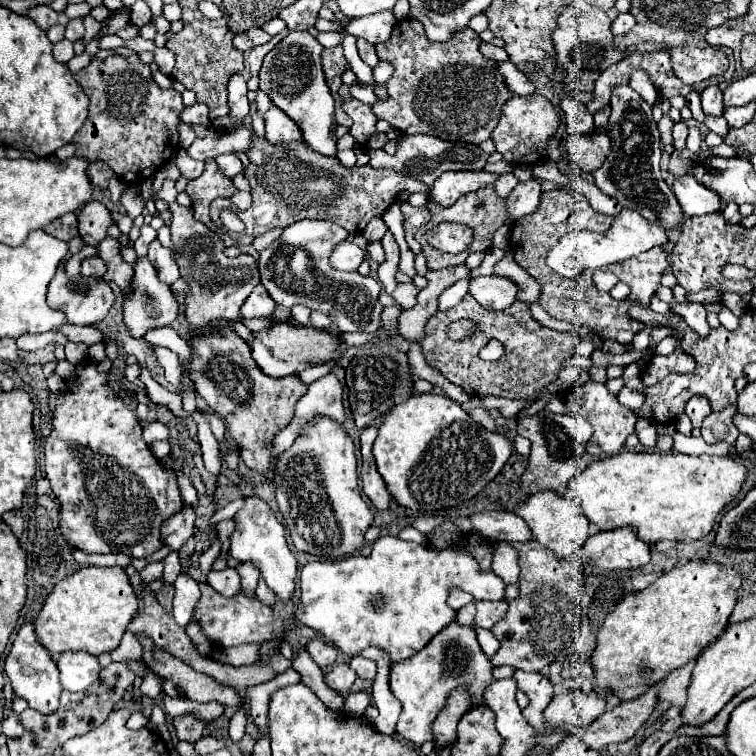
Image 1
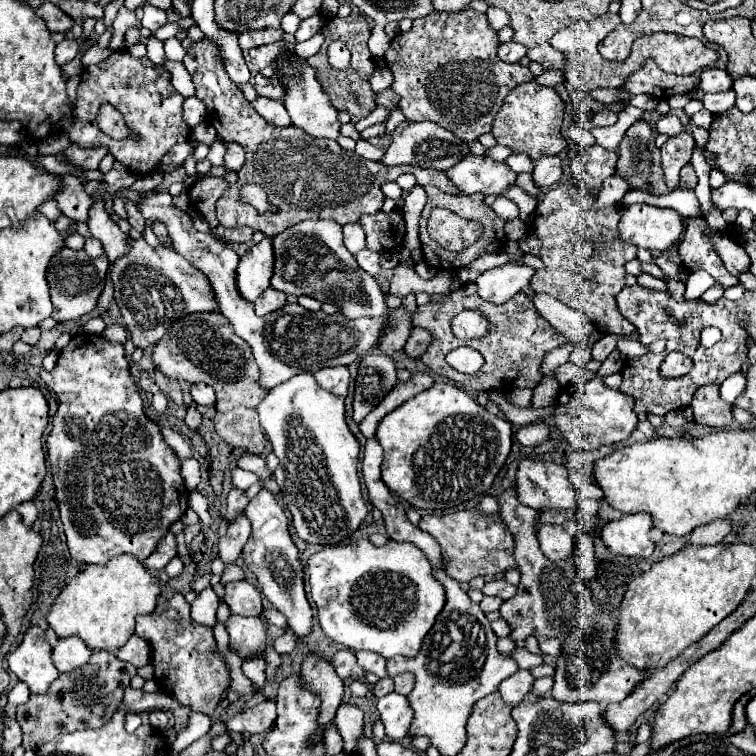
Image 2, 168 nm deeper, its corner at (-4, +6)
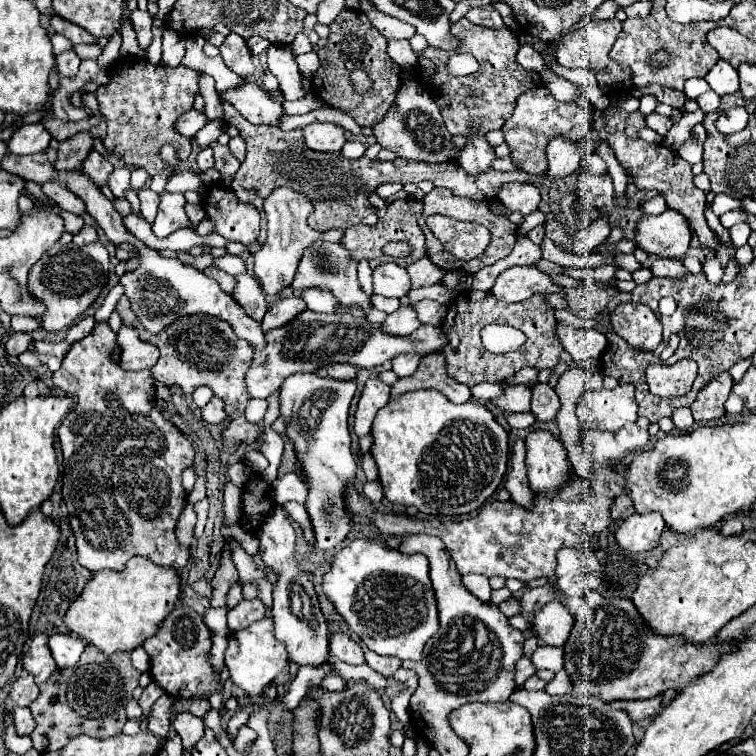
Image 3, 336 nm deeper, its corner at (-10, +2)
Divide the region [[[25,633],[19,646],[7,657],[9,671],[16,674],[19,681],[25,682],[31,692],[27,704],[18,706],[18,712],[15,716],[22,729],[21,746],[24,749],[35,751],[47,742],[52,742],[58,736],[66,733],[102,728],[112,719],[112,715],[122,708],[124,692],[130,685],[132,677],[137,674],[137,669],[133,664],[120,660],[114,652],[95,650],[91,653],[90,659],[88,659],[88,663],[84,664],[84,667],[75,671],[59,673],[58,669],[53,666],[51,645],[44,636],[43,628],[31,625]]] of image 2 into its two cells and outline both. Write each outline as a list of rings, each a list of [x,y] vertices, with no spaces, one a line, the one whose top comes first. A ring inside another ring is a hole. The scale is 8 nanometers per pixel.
[[[31,625],[25,633],[19,646],[9,653],[7,667],[28,685],[31,694],[45,694],[59,673],[52,663],[51,645],[40,626]]]
[[[93,651],[84,667],[58,673],[48,692],[31,694],[27,704],[18,706],[15,718],[22,729],[21,746],[35,751],[66,733],[102,728],[122,708],[124,692],[136,674],[136,667],[117,658],[116,653]]]

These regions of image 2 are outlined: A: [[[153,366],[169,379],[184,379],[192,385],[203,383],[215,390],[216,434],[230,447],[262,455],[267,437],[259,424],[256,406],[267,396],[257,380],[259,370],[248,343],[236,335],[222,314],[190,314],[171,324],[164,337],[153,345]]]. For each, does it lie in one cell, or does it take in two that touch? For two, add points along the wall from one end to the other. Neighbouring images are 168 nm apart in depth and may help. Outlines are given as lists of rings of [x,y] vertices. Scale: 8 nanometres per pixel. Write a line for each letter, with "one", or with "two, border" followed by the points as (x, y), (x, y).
A: one

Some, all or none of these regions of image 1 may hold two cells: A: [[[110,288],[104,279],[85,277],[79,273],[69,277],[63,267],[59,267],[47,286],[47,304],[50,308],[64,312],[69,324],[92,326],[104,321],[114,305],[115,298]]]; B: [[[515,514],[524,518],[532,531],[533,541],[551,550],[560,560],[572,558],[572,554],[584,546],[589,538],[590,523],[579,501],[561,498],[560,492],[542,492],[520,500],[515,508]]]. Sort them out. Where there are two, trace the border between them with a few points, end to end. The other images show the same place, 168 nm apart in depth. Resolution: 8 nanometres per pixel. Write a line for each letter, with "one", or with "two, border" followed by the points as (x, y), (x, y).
A: one
B: one

